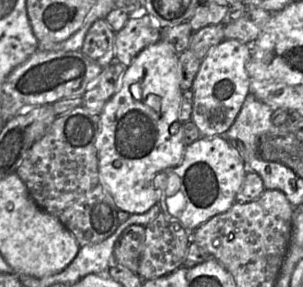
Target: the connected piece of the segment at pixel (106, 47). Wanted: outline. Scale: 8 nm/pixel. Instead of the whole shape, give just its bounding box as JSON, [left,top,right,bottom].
[80,19,115,68]

